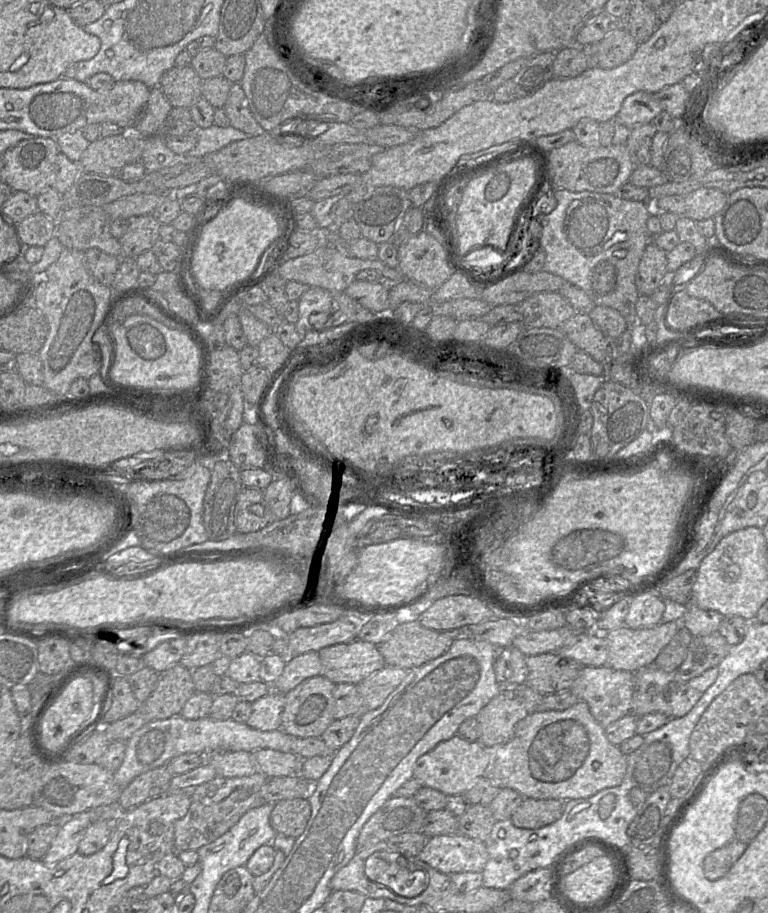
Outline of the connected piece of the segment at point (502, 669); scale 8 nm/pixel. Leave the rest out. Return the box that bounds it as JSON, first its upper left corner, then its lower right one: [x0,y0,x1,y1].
[494,645,528,684]

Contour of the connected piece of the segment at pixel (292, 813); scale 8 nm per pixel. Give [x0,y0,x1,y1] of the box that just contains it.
[270,798,311,839]

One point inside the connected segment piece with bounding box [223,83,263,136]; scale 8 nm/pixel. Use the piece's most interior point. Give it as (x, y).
(236, 108)

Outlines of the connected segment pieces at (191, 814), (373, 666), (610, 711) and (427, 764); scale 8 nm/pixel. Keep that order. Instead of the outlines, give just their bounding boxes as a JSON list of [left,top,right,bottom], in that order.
[[174,773,268,851],[318,639,385,685],[570,665,635,728],[413,735,490,796]]

